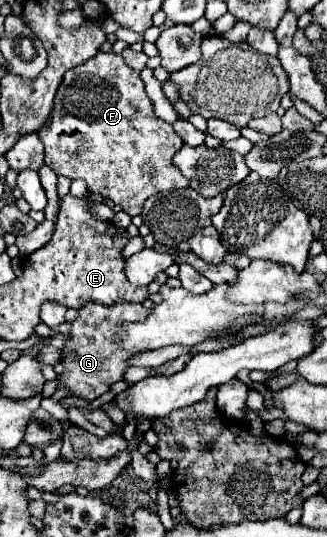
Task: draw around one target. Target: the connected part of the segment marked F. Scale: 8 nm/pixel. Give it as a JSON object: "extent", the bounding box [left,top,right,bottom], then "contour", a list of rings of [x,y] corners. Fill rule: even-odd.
{"extent":[38,51,188,217],"contour":[[[98,51],[84,65],[70,69],[56,93],[50,119],[38,131],[38,137],[46,147],[44,163],[56,175],[64,175],[68,179],[84,179],[90,193],[100,193],[102,197],[112,199],[116,205],[122,205],[130,217],[142,213],[142,205],[150,195],[158,191],[188,187],[186,177],[178,173],[172,163],[174,153],[178,153],[182,147],[182,139],[174,133],[170,123],[154,115],[152,101],[144,91],[140,73],[128,67],[122,55]]]}

